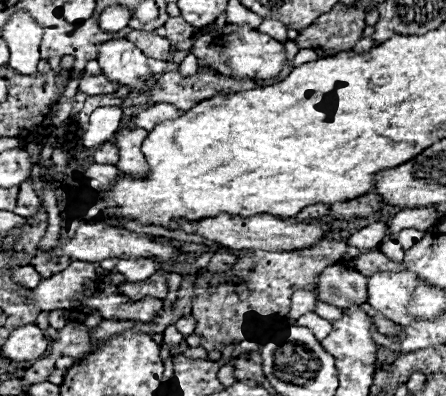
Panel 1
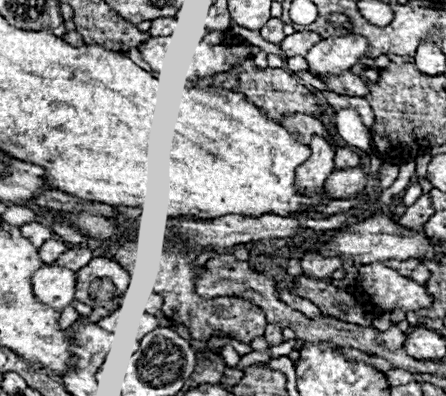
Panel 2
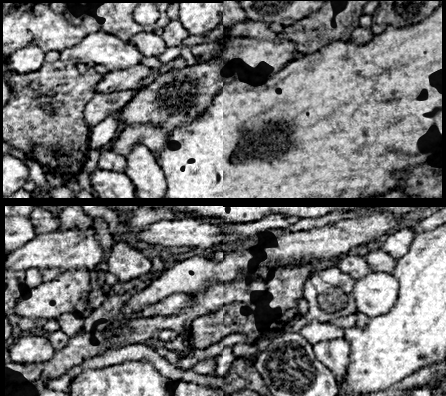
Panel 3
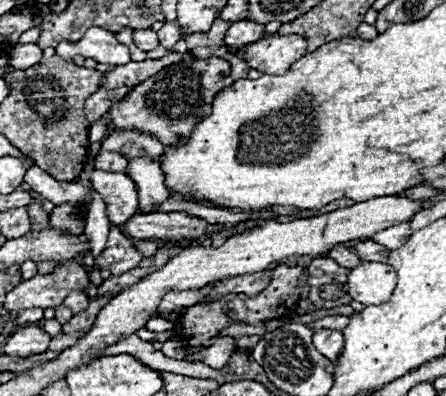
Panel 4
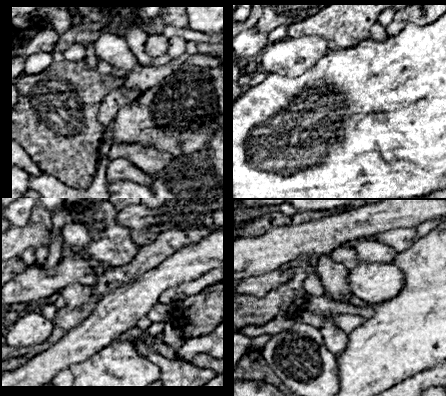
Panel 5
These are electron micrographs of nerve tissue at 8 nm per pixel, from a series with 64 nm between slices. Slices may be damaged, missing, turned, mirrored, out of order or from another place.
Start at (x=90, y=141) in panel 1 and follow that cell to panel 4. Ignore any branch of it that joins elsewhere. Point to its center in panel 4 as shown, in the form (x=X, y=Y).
(x=97, y=133)

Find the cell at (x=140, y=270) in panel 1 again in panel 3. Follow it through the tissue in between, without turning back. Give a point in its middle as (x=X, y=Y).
(x=129, y=264)

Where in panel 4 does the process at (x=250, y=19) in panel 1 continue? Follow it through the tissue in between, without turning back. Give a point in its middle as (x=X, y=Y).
(x=237, y=8)

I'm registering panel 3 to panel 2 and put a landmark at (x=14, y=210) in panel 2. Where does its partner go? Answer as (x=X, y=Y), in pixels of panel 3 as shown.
(x=421, y=221)

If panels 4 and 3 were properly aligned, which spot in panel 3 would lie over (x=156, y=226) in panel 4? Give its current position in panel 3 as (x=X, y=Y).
(x=161, y=233)

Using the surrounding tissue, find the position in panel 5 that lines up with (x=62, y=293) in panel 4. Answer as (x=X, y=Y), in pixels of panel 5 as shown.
(x=63, y=282)

